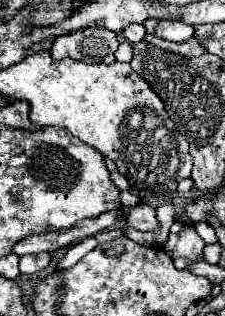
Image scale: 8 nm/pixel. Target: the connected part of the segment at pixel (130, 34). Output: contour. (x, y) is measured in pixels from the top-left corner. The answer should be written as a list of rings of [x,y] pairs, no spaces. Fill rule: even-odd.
[[[131,24],[129,28],[125,28],[125,32],[123,32],[123,36],[131,42],[131,44],[137,44],[137,42],[141,42],[143,38],[145,38],[145,26],[143,24]]]

